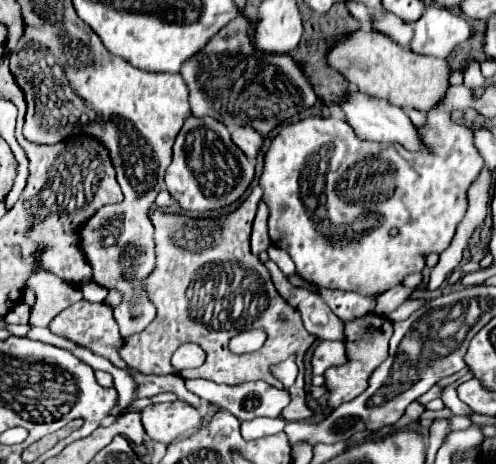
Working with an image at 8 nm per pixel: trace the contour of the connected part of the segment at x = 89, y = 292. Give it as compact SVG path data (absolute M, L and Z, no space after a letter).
M93 281L83 283L79 289L81 289L81 293L83 293L83 299L85 299L85 301L101 303L101 301L107 297L107 289L105 289L105 287L99 287L99 285L97 285L97 283L93 283Z

